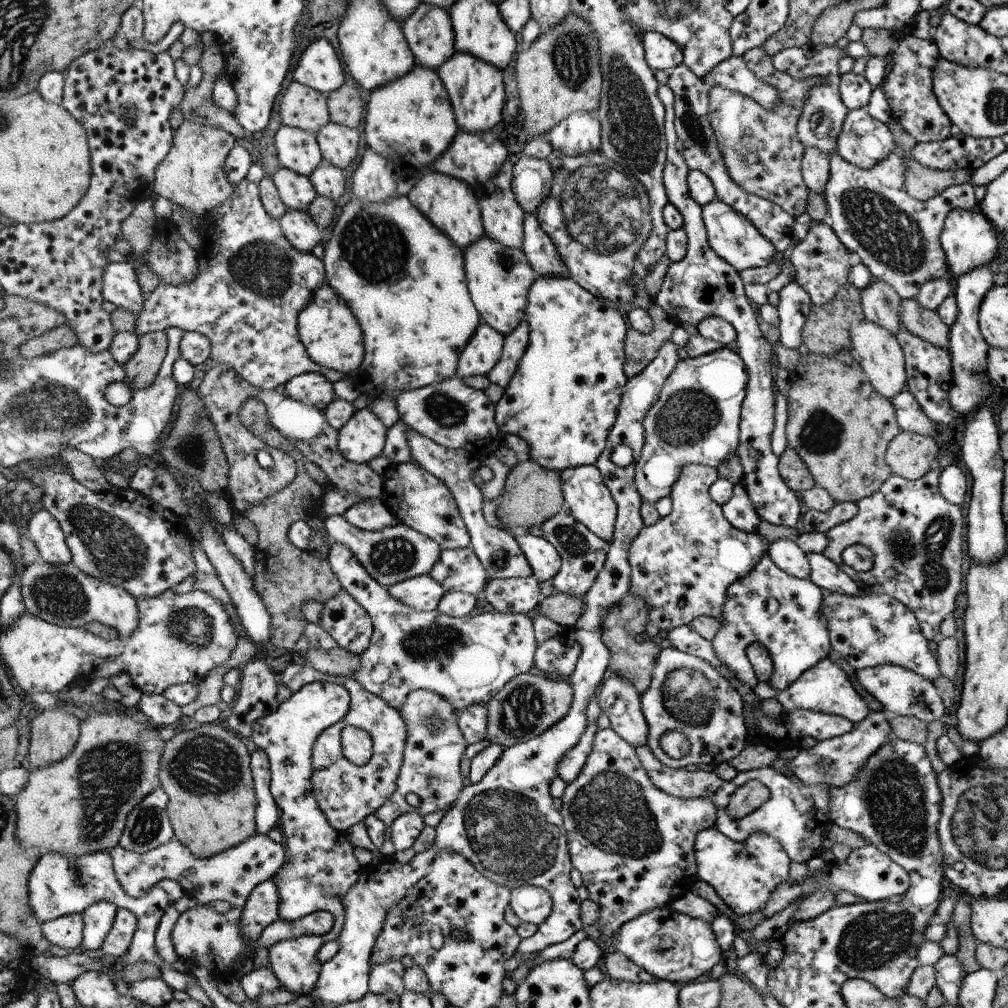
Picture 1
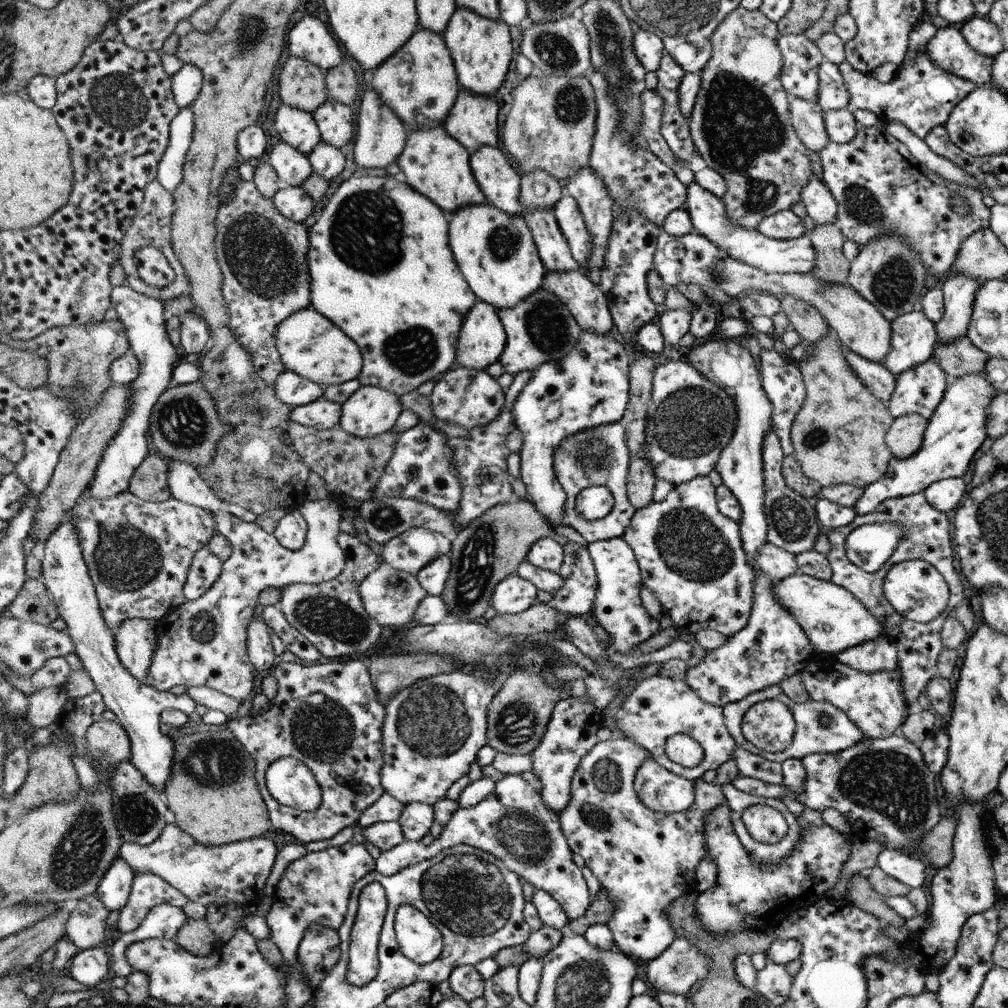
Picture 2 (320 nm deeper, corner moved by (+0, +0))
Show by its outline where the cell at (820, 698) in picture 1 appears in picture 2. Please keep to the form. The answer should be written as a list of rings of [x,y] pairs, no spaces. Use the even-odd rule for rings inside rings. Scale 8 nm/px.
[[[836,656],[818,658],[813,657],[807,668],[799,673],[809,700],[828,702],[835,708],[840,708],[851,721],[862,730],[864,737],[882,738],[898,733],[902,722],[909,716],[906,706],[906,696],[902,694],[904,688],[900,684],[900,668],[896,670],[880,670],[864,674],[843,665]]]

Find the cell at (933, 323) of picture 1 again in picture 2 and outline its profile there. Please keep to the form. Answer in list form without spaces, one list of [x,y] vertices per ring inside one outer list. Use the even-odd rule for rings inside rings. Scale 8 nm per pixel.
[[[967,336],[950,340],[946,344],[937,344],[932,354],[936,364],[942,366],[947,374],[947,383],[966,376],[966,374],[977,374],[986,369],[984,366],[988,355],[979,350]]]

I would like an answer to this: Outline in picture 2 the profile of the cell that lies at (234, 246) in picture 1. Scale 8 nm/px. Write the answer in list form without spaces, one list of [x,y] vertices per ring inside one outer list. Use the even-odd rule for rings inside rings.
[[[240,179],[230,202],[222,202],[219,210],[219,215],[216,216],[216,236],[215,252],[218,254],[219,268],[223,272],[223,297],[227,300],[228,314],[230,314],[230,320],[228,320],[228,326],[234,333],[235,339],[239,342],[240,346],[249,354],[251,358],[255,372],[261,380],[264,380],[266,384],[275,384],[276,380],[287,371],[284,366],[283,358],[280,357],[279,348],[276,345],[276,335],[278,334],[279,326],[288,319],[291,315],[294,315],[297,311],[303,311],[311,306],[311,274],[310,274],[310,231],[302,223],[292,222],[284,218],[278,210],[272,199],[267,199],[262,196],[259,189],[256,188],[253,181],[246,181]]]

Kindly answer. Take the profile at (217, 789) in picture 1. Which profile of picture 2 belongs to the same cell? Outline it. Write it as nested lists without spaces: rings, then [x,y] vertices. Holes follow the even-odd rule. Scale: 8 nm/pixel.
[[[230,730],[178,738],[172,776],[162,794],[175,816],[174,824],[204,846],[226,846],[258,837],[270,828],[267,804],[255,780],[255,760]]]

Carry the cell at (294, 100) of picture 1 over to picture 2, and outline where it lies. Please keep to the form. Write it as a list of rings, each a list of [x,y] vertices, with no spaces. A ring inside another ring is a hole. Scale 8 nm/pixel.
[[[290,55],[280,72],[282,104],[313,114],[326,103],[326,82],[318,66]]]

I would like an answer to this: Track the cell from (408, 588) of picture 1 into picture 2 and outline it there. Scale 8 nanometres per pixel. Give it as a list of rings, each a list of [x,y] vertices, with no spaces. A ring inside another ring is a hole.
[[[385,562],[360,584],[360,598],[364,602],[368,616],[374,617],[383,628],[402,628],[414,621],[420,603],[427,598],[428,592],[420,585],[419,578],[411,573],[391,568]]]

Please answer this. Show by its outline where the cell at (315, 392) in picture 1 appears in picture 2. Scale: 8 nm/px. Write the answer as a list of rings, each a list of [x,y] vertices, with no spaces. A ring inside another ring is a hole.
[[[287,370],[280,375],[275,384],[276,396],[292,408],[315,402],[325,394],[325,388],[322,385],[306,380],[292,370]]]

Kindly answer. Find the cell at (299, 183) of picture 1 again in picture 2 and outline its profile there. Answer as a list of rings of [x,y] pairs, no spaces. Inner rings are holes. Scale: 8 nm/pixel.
[[[283,141],[273,146],[265,158],[284,186],[302,186],[312,175],[310,157]]]

